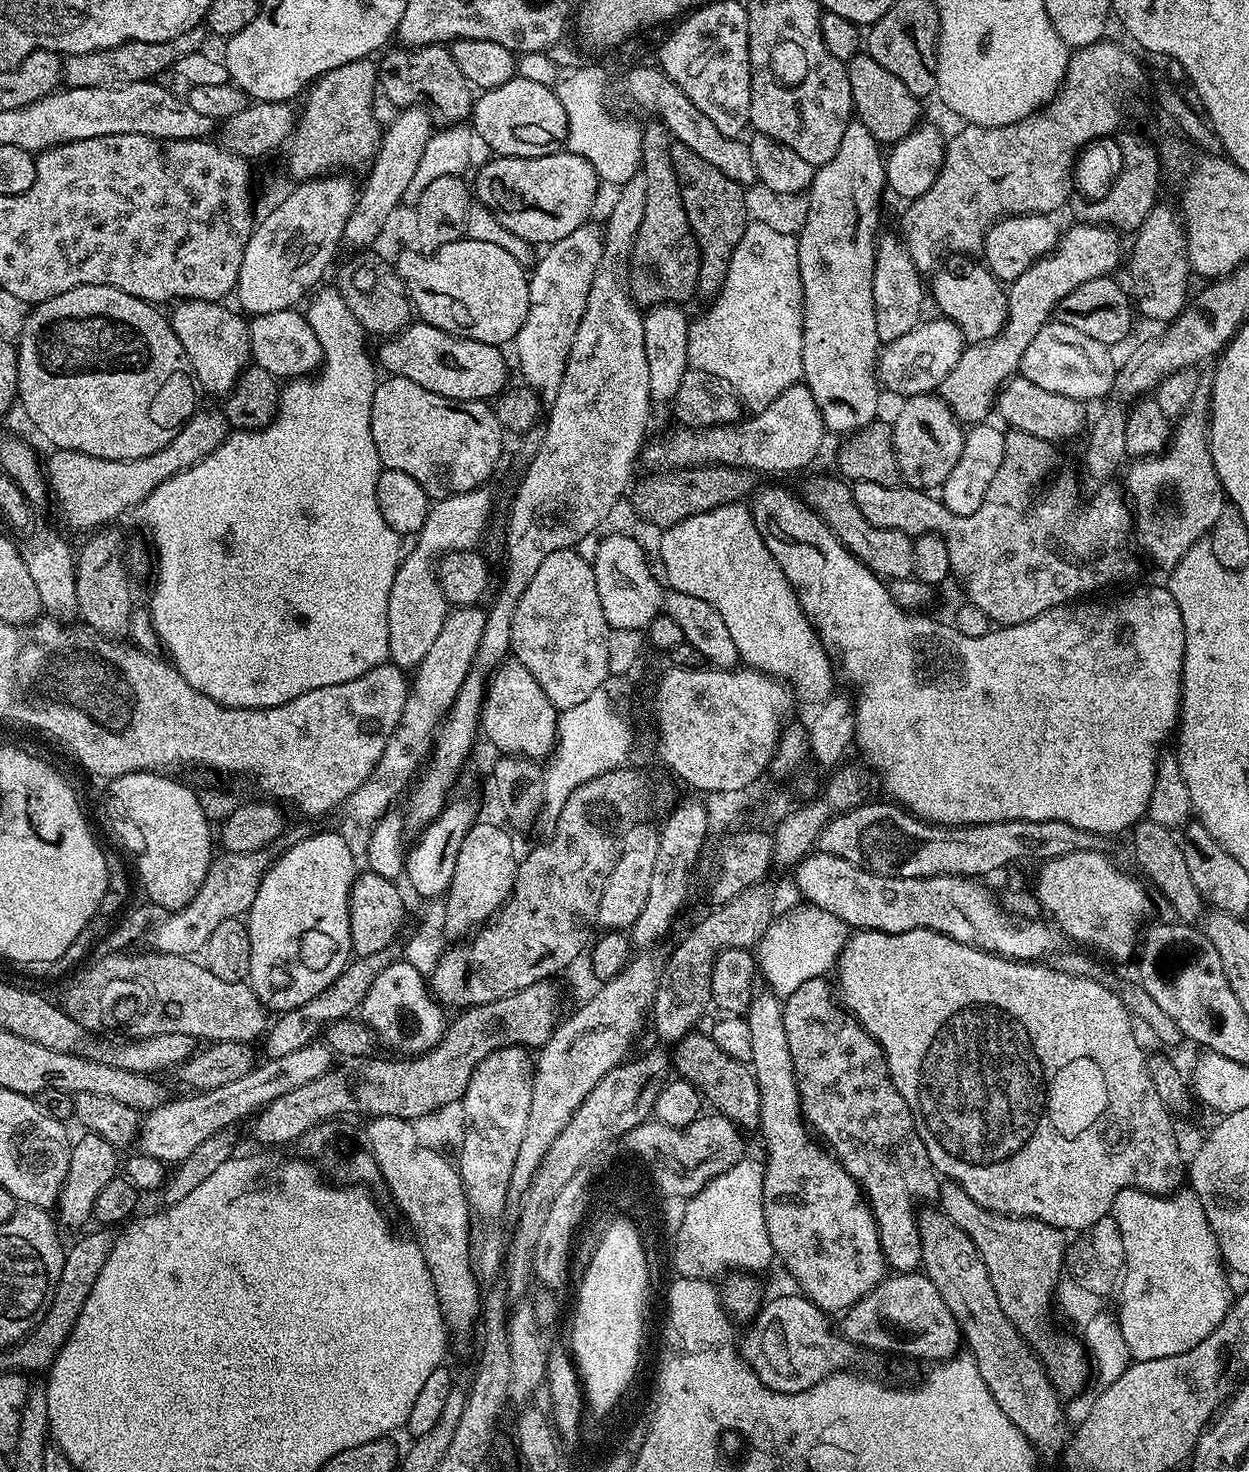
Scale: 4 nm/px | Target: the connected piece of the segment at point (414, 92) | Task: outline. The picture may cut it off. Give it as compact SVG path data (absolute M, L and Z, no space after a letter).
M425 44L423 48L409 50L404 46L396 46L393 52L387 52L378 60L378 88L383 99L385 96L390 103L397 104L400 110L427 105L439 119L440 116L444 119L445 125L455 125L471 117L474 89L466 78L462 78L462 70L458 70L447 47Z

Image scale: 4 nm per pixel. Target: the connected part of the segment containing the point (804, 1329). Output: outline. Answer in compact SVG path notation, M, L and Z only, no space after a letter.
M803 1294L796 1296L776 1296L773 1300L765 1299L761 1303L759 1312L747 1325L748 1337L741 1339L738 1351L747 1360L752 1372L762 1381L766 1387L775 1392L805 1392L810 1390L818 1382L822 1382L828 1376L836 1372L842 1372L853 1367L852 1359L858 1352L854 1345L839 1331L834 1330L829 1317L825 1312Z

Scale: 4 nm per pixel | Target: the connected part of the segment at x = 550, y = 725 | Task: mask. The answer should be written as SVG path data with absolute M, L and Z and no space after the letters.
M509 658L492 673L488 681L484 694L484 708L480 712L480 727L483 739L485 736L497 748L497 753L527 756L540 762L551 756L552 749L556 747L557 715L558 709L550 702L550 698L546 698L546 690L542 690L542 686L538 686L534 674L530 674L530 670L526 670L526 666L522 666L522 662Z

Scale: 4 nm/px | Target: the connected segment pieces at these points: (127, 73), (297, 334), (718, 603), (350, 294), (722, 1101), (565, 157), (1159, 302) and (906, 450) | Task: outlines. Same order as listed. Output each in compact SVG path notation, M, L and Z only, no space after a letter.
M197 26L178 34L178 38L166 42L138 42L131 40L118 46L94 50L86 54L65 55L62 60L62 80L69 88L117 88L143 80L155 81L164 71L171 69L178 58L194 54L205 47L203 27Z
M296 308L253 317L249 321L248 340L253 363L280 380L311 375L323 363L318 338L315 337L307 317Z
M747 503L727 504L706 510L702 514L694 514L663 529L659 536L660 564L664 567L663 579L667 587L674 592L690 594L690 598L702 598L702 602L710 602L714 610L722 614L722 622L726 622L730 638L734 638L734 646L738 646L740 659L747 667L783 680L799 699L801 696L811 706L819 706L832 699L834 665L828 658L828 651L822 646L808 615L802 610L795 592L786 582L786 574L782 574L770 550L766 550L762 534L758 534L754 526Z
M360 250L352 254L341 266L334 284L340 289L344 304L350 306L350 314L358 318L365 333L372 335L373 332L374 335L380 336L379 338L392 338L408 327L414 312L405 293L402 278L395 267L374 253L372 250Z
M693 1030L688 1035L676 1041L670 1052L671 1067L683 1079L696 1085L701 1097L712 1104L716 1104L715 1111L719 1115L730 1118L741 1130L759 1129L760 1126L760 1091L756 1075L748 1064L730 1058L730 1054L722 1054L714 1043L711 1035Z
M561 150L545 156L496 156L480 168L474 180L474 196L479 207L490 208L494 218L533 246L547 246L574 234L578 226L589 223L596 191L602 188L594 166L578 154Z
M1164 202L1157 203L1150 210L1146 222L1135 233L1132 244L1132 257L1127 257L1126 268L1132 275L1130 295L1134 308L1148 320L1171 322L1184 310L1190 299L1188 292L1188 238L1184 235L1184 226L1177 209Z
M924 393L907 397L892 418L892 445L901 481L920 491L941 487L954 468L964 445L964 428L939 395Z

